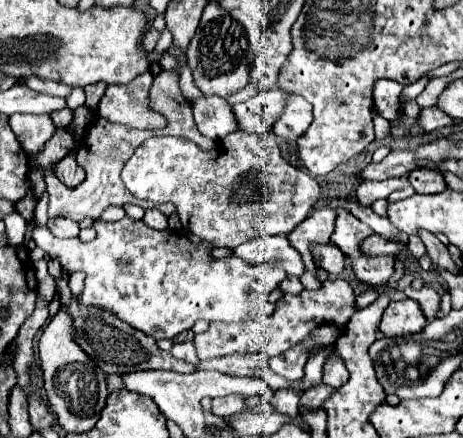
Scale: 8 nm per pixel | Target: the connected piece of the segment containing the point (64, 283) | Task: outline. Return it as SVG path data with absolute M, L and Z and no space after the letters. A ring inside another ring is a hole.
M63 268L63 276L57 282L57 290L60 293L61 302L64 306L68 306L71 299L71 291L68 286L68 271Z

